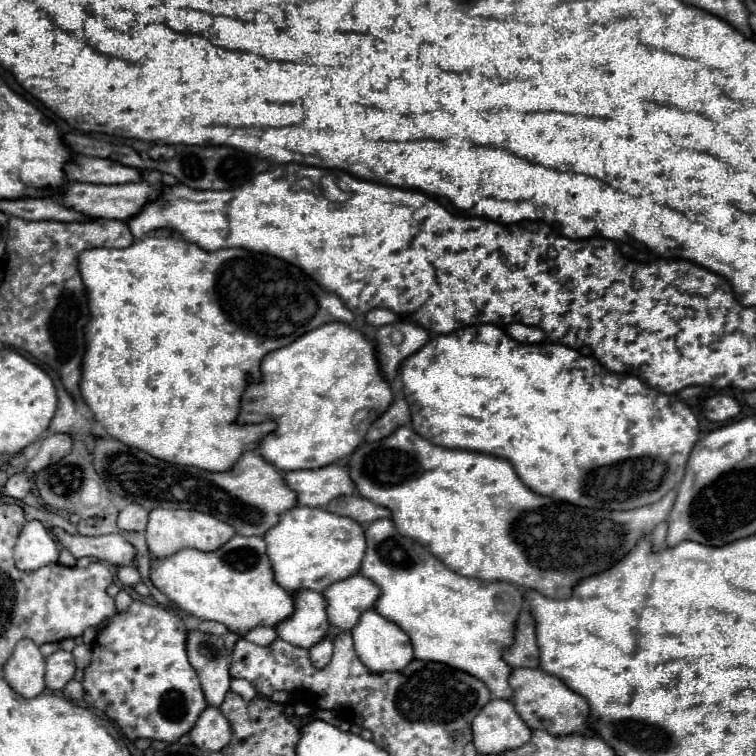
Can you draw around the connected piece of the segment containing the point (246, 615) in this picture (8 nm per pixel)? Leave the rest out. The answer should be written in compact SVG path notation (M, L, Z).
M234 534L214 552L182 548L172 556L154 558L150 580L180 610L200 620L222 622L240 636L256 626L276 626L294 612L294 596L276 584L260 536Z

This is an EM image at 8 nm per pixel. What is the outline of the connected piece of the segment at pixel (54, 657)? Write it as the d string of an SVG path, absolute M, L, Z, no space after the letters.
M58 650L46 658L46 686L48 690L62 690L74 678L76 666L70 652Z

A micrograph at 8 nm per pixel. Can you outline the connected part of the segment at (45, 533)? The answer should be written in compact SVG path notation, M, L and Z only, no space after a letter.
M36 520L26 522L14 548L14 562L22 572L34 572L58 562L58 546L52 532Z

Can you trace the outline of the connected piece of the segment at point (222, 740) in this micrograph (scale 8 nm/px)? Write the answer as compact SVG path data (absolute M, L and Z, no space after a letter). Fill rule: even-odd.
M208 706L196 726L192 728L190 732L190 738L192 742L206 750L206 752L218 752L218 750L224 750L226 744L230 744L230 736L232 736L232 728L230 728L230 722L226 720L226 716L222 716L222 712L214 706Z

